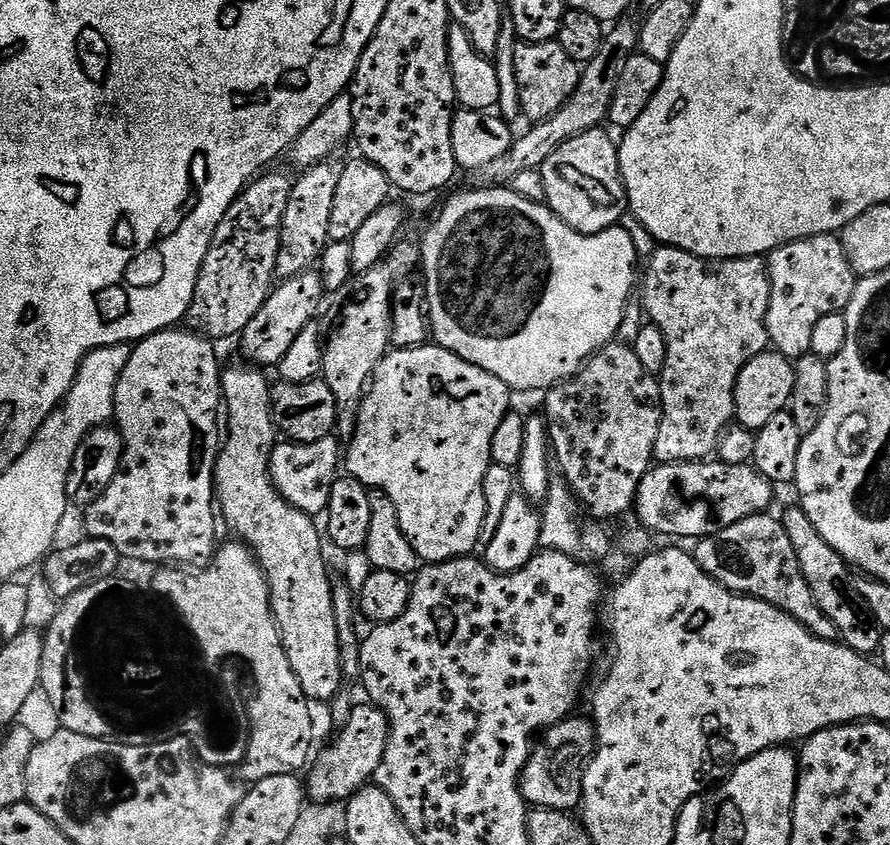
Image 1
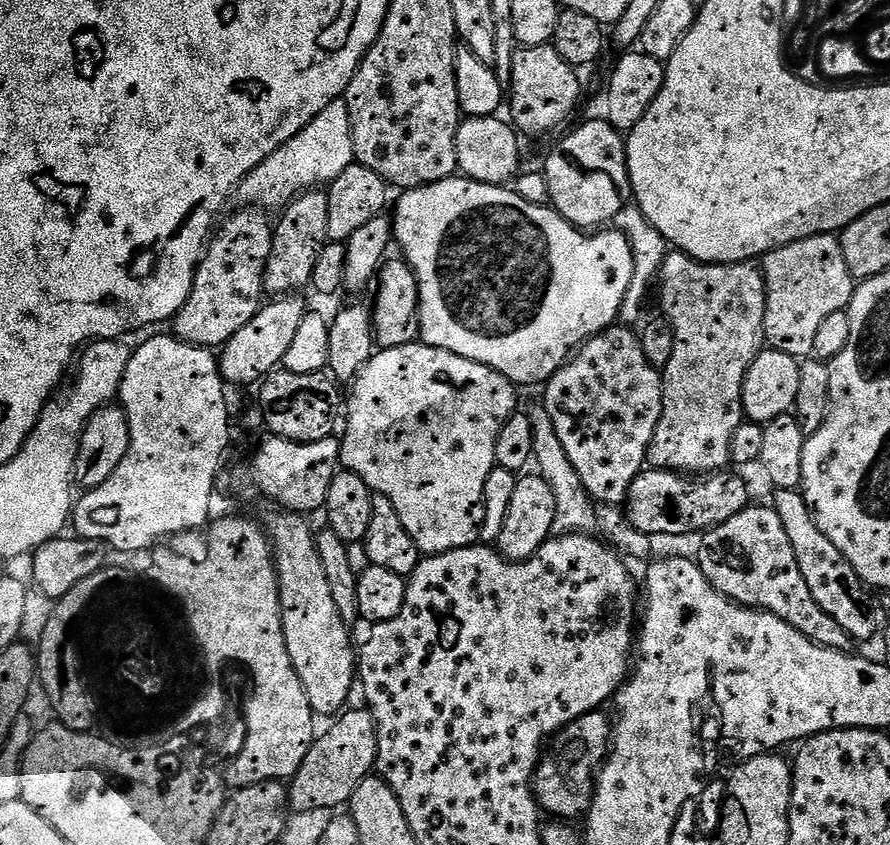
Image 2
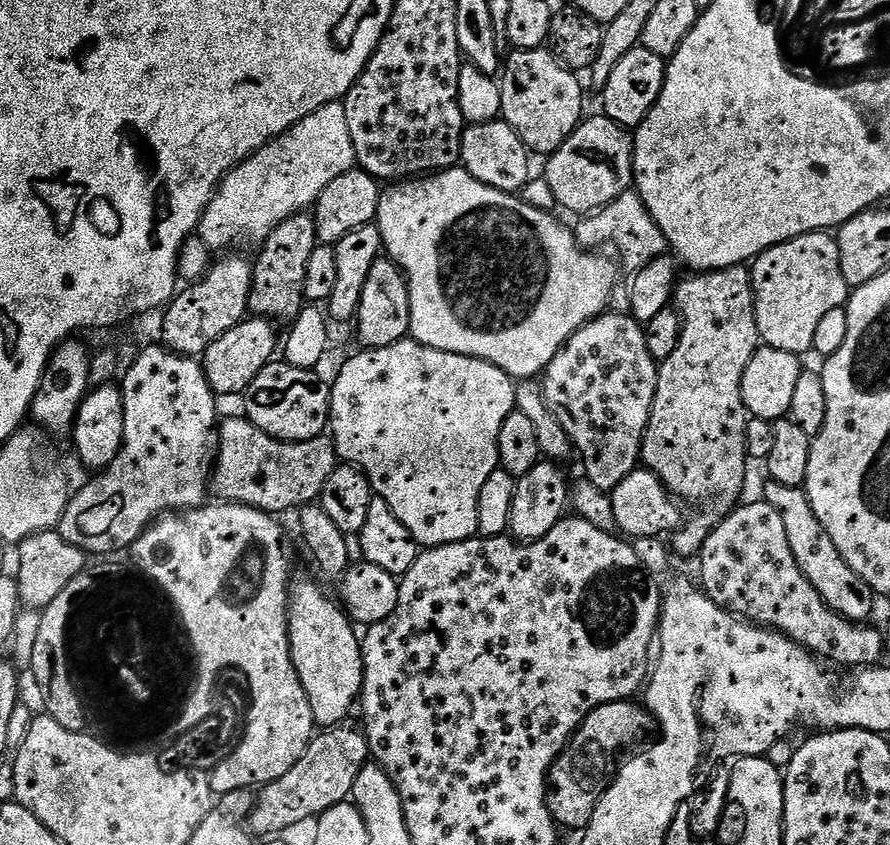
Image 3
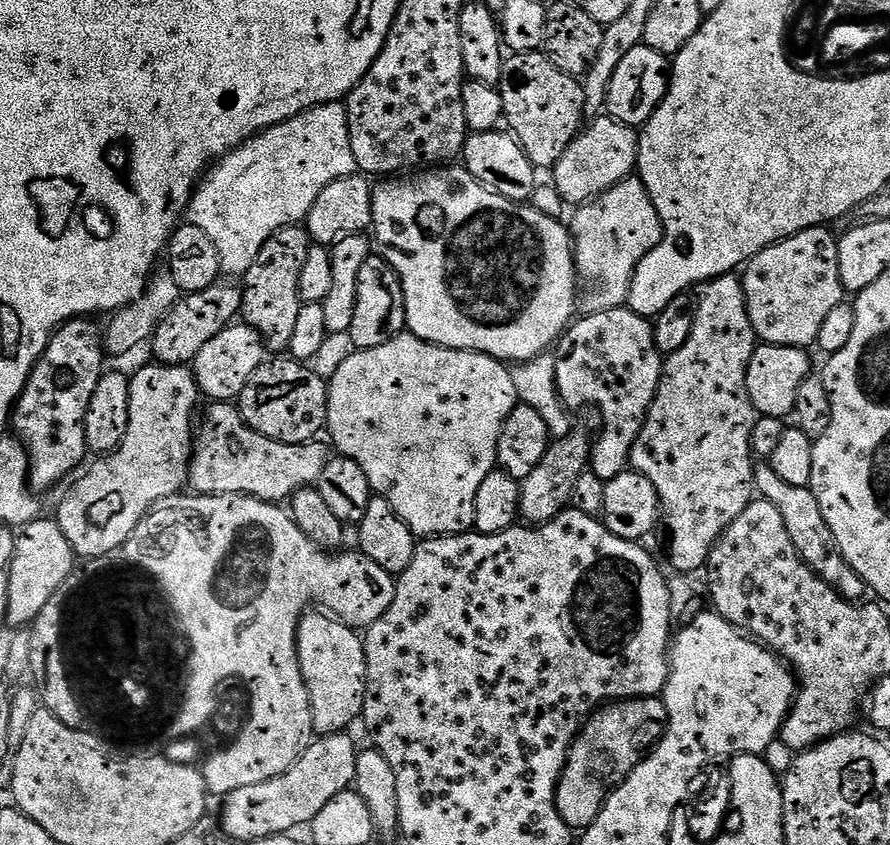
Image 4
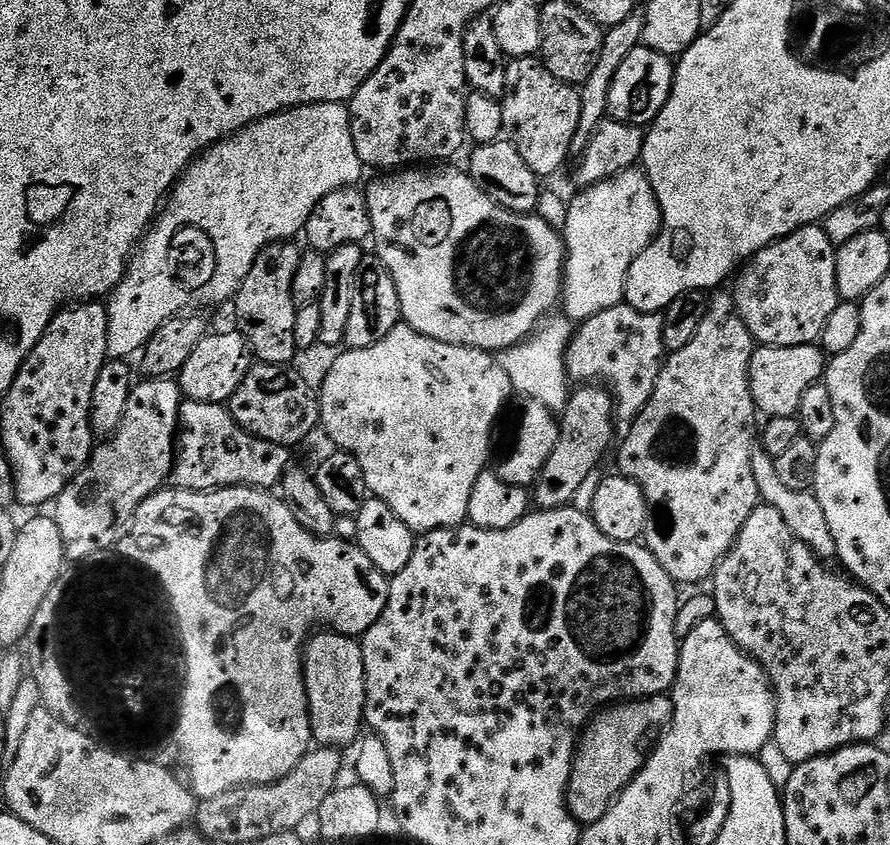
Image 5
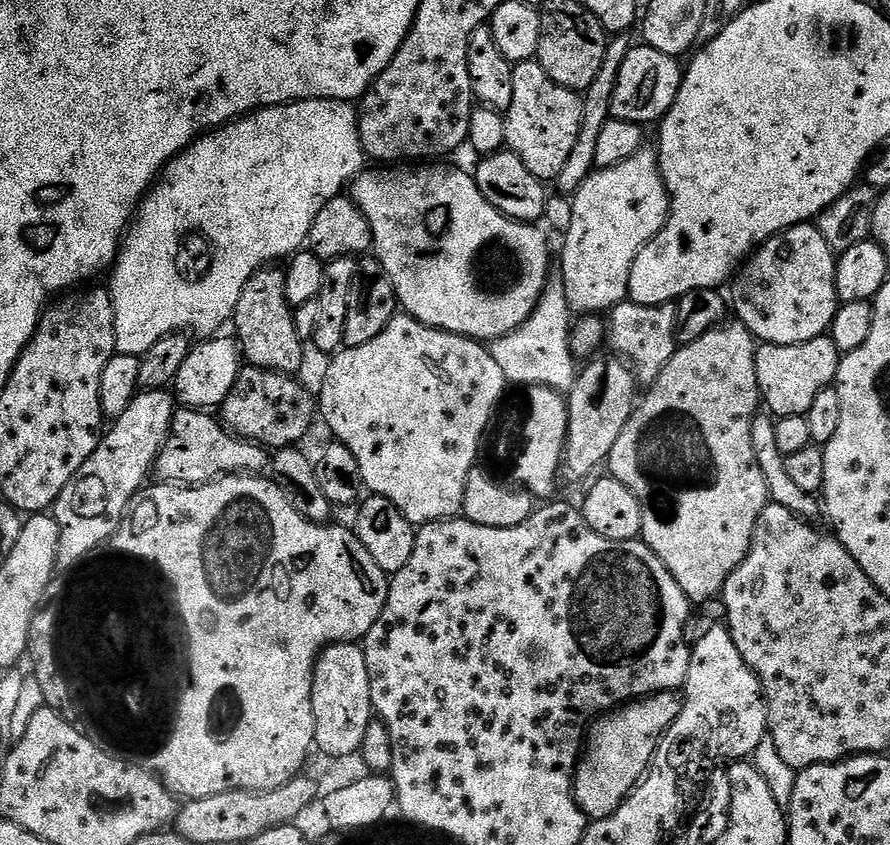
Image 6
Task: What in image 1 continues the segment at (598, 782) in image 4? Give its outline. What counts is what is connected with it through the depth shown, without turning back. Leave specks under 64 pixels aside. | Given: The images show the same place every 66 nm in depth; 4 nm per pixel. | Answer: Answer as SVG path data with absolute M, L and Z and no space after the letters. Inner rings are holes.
M573 714L567 720L553 724L539 737L520 772L520 792L524 803L533 809L549 808L555 812L571 813L579 809L584 799L584 769L595 751L596 726L591 719L584 717L583 720L580 714Z

